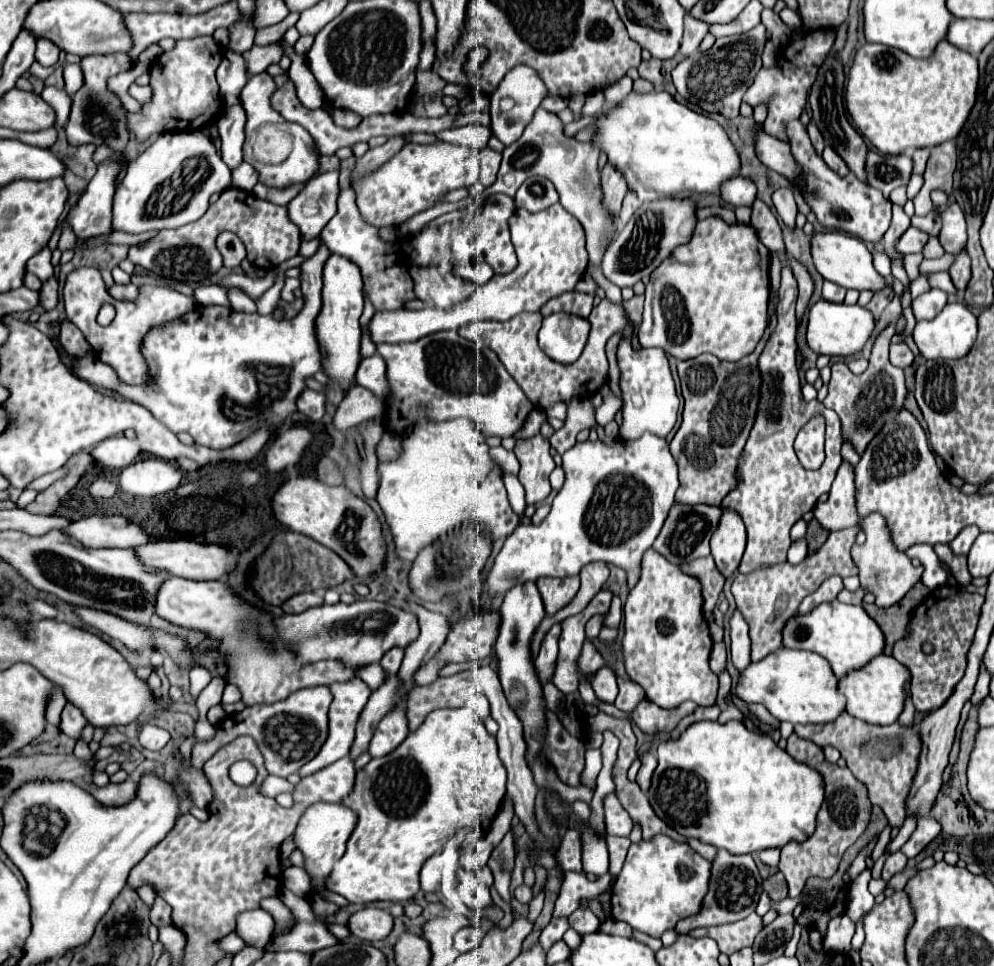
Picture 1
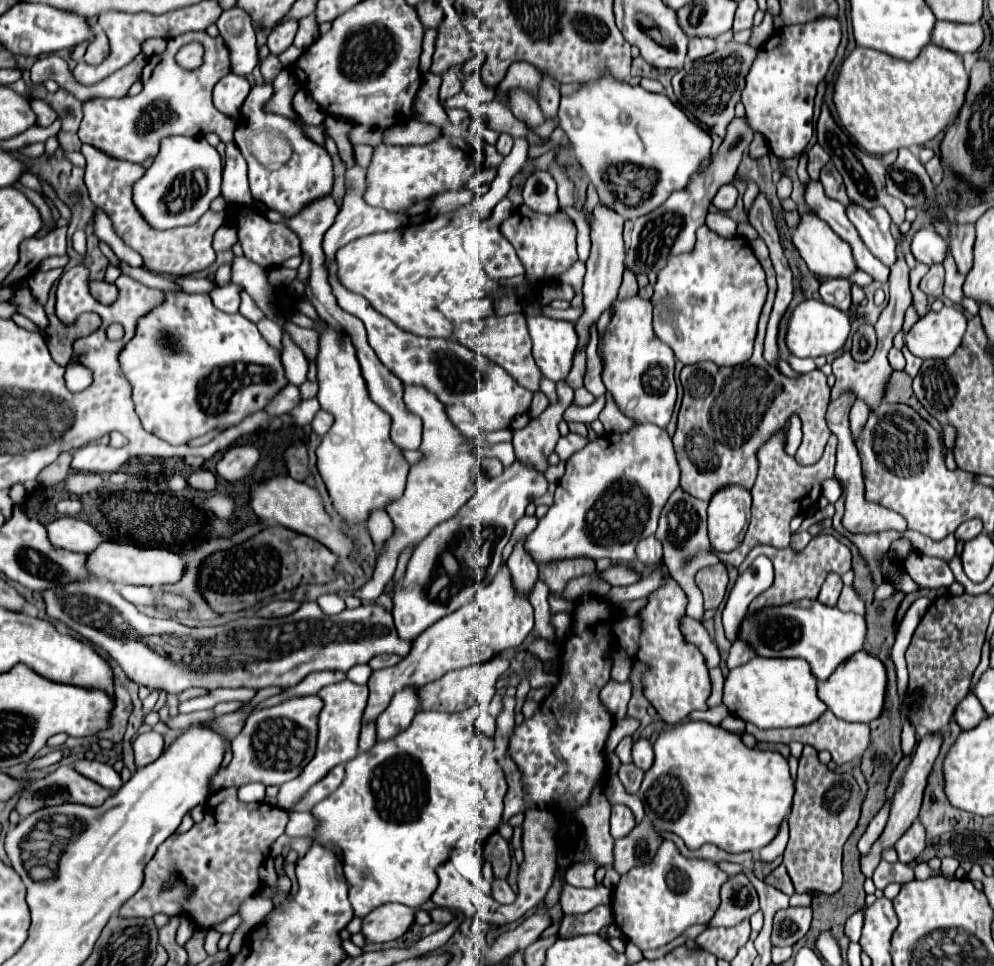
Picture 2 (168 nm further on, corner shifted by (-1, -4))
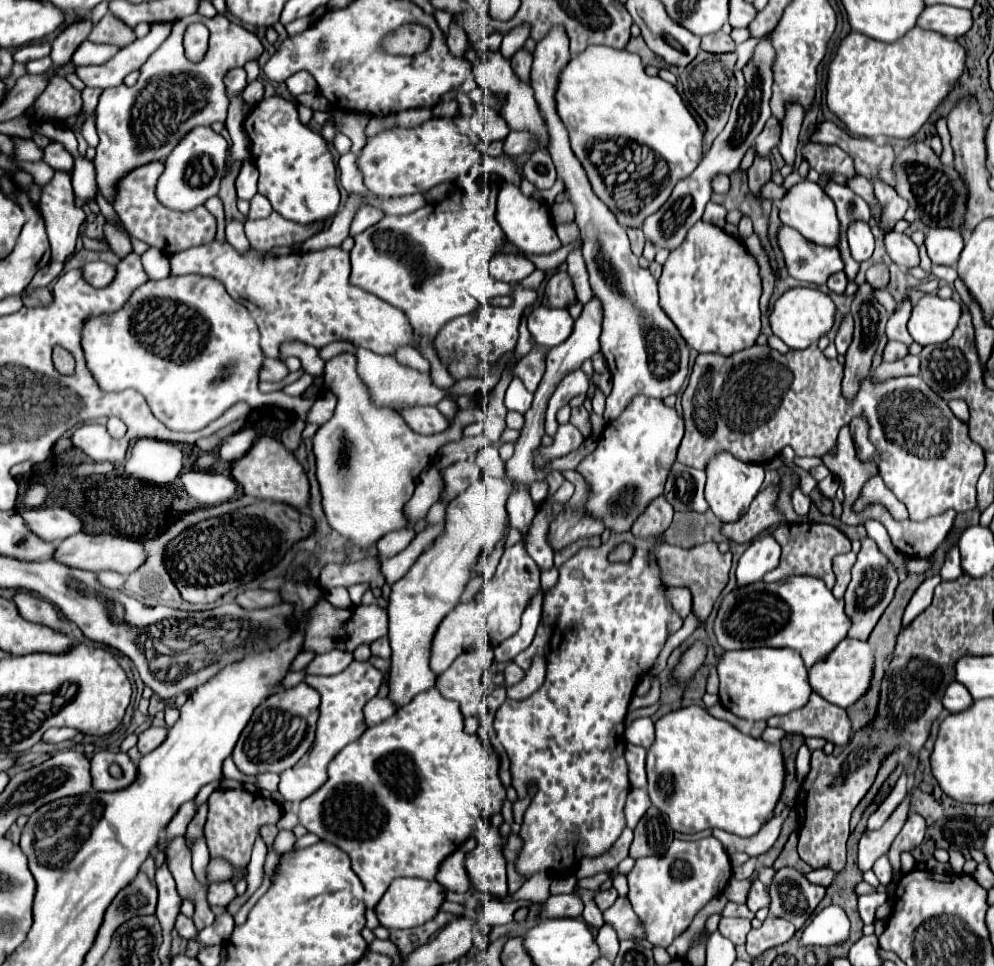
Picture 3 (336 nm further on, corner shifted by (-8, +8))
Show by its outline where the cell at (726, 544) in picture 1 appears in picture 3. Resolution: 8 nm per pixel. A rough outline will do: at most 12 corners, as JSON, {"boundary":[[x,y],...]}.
{"boundary":[[719,453],[707,467],[705,499],[735,523],[763,485],[763,467]]}

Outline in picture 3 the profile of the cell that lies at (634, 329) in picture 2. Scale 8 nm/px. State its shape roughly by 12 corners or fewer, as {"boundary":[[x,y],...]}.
{"boundary":[[561,27],[537,43],[531,87],[603,303],[615,377],[605,421],[633,397],[675,395],[689,347],[657,281],[593,193],[557,115]]}

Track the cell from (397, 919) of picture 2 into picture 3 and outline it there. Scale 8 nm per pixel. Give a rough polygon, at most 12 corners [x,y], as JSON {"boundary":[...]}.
{"boundary":[[395,879],[375,907],[385,929],[411,929],[439,911],[445,889]]}

